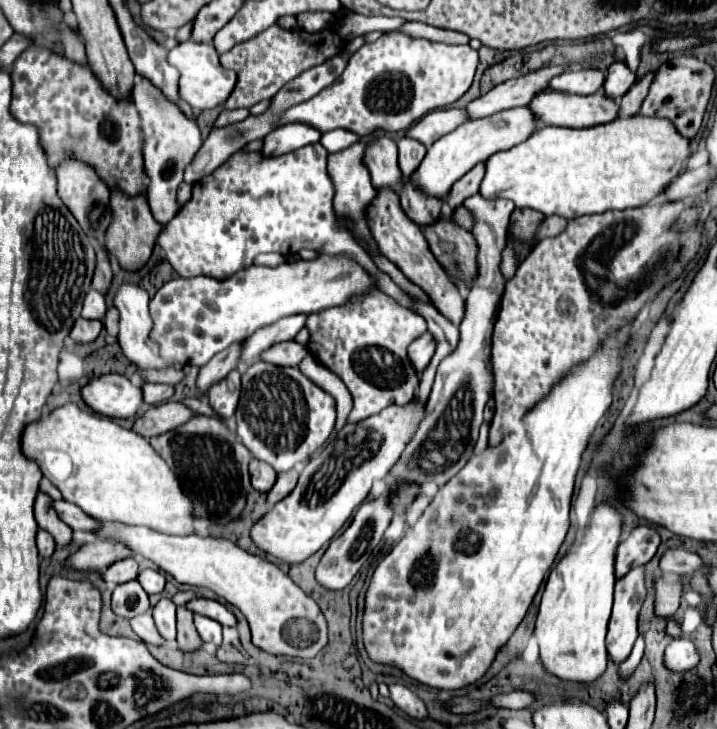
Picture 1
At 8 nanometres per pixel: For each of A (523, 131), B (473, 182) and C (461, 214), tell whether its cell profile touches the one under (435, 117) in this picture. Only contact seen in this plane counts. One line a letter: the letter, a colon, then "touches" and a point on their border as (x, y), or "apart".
A: touches (448, 132)
B: apart
C: apart

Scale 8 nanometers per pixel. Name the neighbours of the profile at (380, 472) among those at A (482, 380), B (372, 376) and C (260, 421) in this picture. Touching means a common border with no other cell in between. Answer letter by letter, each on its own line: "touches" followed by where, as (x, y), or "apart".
A: touches (411, 439)
B: touches (380, 410)
C: touches (306, 462)

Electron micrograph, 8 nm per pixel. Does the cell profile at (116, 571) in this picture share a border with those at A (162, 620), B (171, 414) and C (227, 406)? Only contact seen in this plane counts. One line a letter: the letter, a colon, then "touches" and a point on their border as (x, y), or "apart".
A: apart
B: apart
C: apart

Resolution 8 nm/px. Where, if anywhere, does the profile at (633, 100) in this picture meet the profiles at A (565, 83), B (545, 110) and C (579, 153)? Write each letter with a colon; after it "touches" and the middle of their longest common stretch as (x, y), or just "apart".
A: apart
B: touches (619, 108)
C: touches (628, 116)

